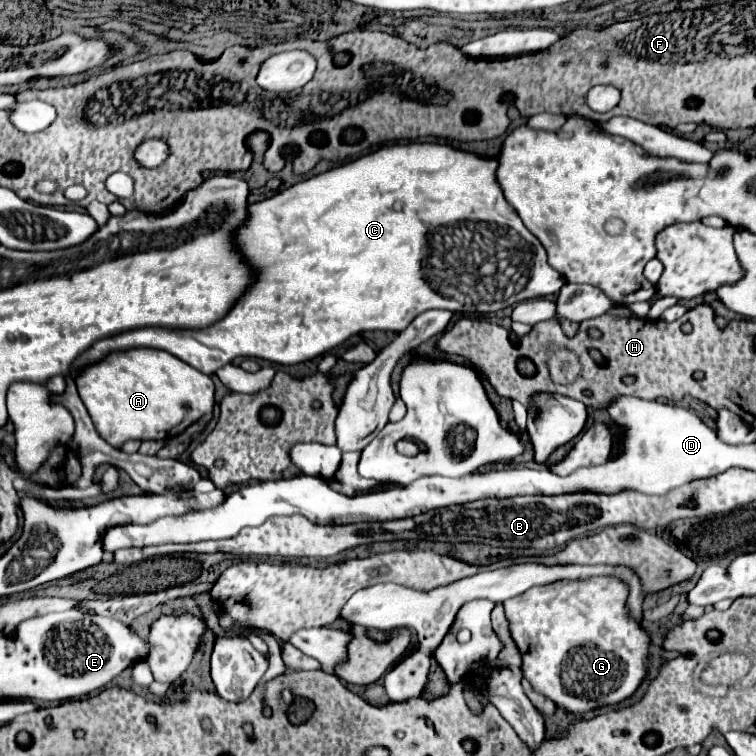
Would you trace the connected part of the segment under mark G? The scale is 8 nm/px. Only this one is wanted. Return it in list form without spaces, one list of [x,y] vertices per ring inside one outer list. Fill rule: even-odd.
[[[588,577],[562,579],[556,583],[532,587],[522,595],[506,599],[504,611],[510,635],[522,655],[522,675],[530,681],[534,691],[552,699],[556,707],[582,715],[596,707],[618,705],[632,697],[648,671],[650,635],[636,621],[628,607],[628,585],[616,577]]]

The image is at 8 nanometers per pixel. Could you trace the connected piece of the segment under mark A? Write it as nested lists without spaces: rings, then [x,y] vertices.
[[[152,347],[110,351],[104,359],[82,367],[76,385],[98,435],[116,449],[130,439],[172,439],[214,407],[214,383],[208,375]]]

